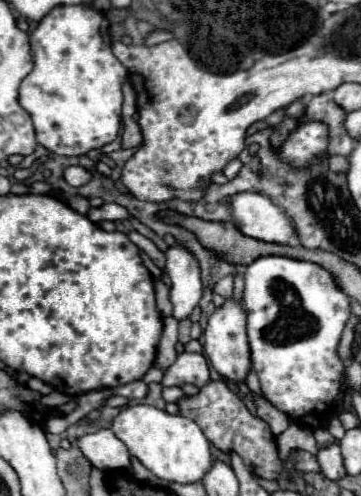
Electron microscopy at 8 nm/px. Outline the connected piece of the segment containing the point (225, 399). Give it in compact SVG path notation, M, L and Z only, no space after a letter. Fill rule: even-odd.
M223 380L207 382L199 390L199 394L177 400L177 406L181 416L197 422L197 426L203 430L203 434L215 448L223 450L225 454L233 454L233 452L239 454L245 466L259 478L265 478L265 480L281 478L283 462L277 456L277 442L269 424L253 416L243 404L243 400L233 390L229 390L229 386Z

